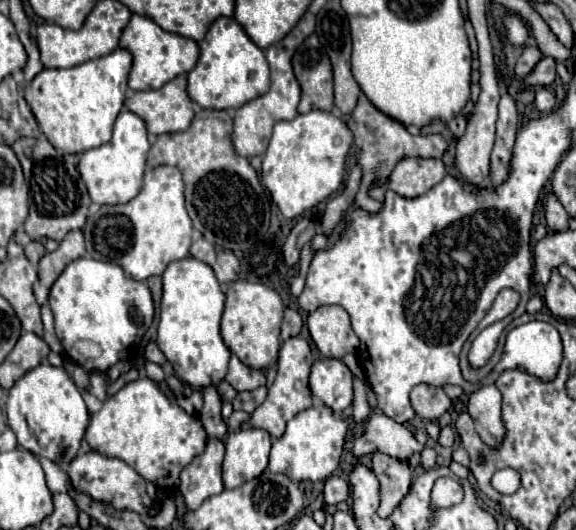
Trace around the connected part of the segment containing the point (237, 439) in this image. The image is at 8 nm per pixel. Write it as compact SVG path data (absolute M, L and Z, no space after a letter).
M241 428L239 432L233 432L225 438L225 460L223 460L223 484L225 488L237 488L243 486L247 480L253 480L263 474L269 462L269 450L271 450L271 436L269 432L263 432L261 428Z

